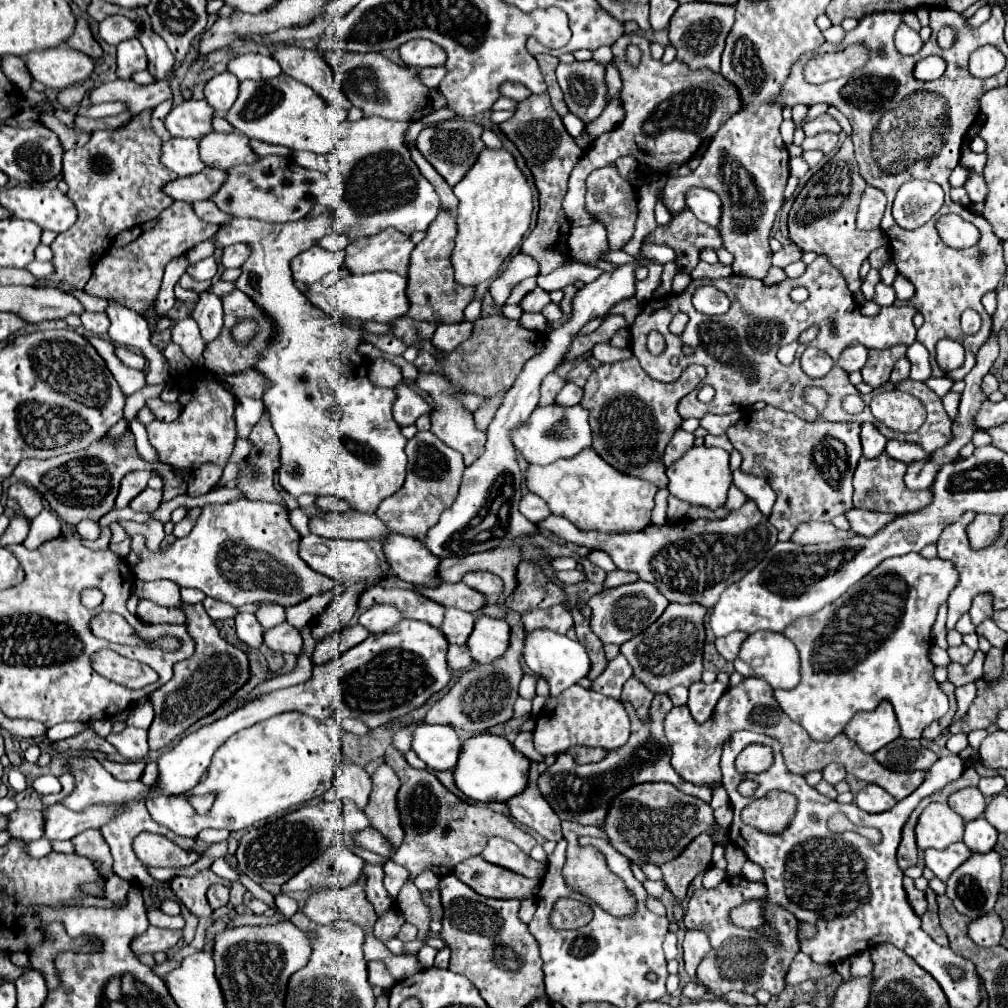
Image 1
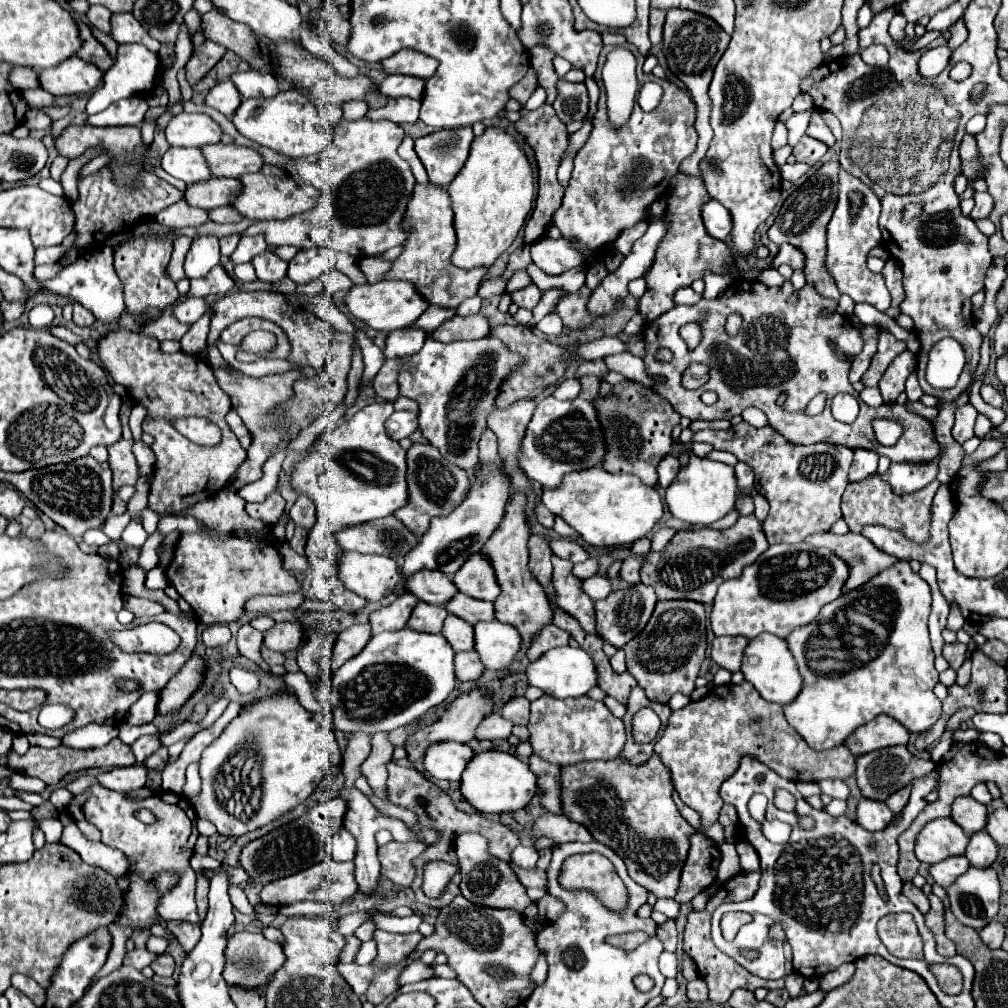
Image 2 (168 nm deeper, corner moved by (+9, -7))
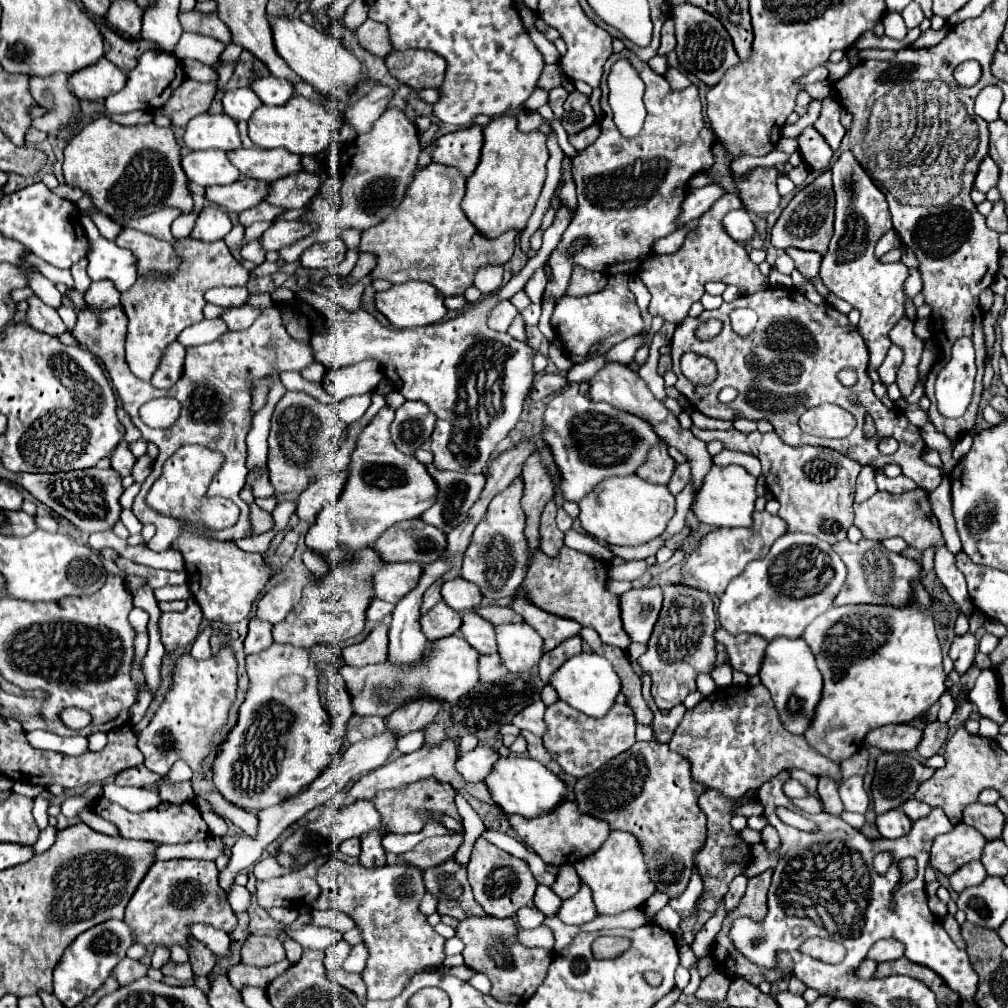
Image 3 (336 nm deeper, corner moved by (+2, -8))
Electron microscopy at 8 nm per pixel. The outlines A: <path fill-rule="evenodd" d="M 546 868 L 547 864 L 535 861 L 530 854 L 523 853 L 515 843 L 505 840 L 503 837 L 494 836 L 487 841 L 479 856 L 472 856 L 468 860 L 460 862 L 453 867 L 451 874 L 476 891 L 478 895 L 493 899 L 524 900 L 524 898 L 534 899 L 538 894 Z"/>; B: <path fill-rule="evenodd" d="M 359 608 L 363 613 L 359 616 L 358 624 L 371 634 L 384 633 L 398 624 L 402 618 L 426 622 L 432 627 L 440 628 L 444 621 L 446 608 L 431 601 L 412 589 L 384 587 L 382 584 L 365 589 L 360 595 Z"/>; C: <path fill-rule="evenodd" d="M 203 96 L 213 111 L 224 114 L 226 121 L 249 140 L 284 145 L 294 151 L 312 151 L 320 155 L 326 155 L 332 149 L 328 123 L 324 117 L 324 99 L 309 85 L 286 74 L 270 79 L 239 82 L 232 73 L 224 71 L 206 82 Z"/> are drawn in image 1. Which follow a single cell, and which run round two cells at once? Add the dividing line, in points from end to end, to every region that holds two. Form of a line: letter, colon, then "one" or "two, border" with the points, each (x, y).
A: two, border (479, 856), (490, 863), (498, 864), (513, 872), (540, 880)
B: two, border (364, 610), (377, 604), (389, 604), (403, 617)
C: two, border (240, 82), (235, 101), (222, 113)

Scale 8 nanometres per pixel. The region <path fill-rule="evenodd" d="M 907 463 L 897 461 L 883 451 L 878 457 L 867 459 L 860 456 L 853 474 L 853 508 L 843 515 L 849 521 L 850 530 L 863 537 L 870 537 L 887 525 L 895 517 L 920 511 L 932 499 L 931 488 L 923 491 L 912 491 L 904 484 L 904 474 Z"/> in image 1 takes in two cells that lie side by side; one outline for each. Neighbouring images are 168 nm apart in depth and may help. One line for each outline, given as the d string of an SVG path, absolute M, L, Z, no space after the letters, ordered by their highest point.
M886 451L873 459L860 456L852 480L853 508L899 516L926 507L932 499L931 488L923 491L908 489L904 484L905 470L907 470L907 463L889 457Z
M851 508L843 515L849 521L850 530L855 534L863 535L863 537L874 535L883 528L883 525L887 525L897 517L895 514L875 513L857 508Z

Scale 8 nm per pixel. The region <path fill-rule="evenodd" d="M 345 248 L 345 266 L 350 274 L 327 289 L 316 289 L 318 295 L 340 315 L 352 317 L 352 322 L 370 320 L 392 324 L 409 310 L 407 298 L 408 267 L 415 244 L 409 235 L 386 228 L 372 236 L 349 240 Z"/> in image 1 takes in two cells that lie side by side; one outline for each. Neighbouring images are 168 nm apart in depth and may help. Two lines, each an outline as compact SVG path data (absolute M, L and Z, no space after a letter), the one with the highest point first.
M386 228L372 236L349 240L345 248L345 266L350 274L392 271L408 278L410 254L415 244L409 235Z
M378 271L364 274L348 274L327 289L316 289L318 295L340 315L352 317L352 322L370 320L392 324L409 310L407 278L392 271Z

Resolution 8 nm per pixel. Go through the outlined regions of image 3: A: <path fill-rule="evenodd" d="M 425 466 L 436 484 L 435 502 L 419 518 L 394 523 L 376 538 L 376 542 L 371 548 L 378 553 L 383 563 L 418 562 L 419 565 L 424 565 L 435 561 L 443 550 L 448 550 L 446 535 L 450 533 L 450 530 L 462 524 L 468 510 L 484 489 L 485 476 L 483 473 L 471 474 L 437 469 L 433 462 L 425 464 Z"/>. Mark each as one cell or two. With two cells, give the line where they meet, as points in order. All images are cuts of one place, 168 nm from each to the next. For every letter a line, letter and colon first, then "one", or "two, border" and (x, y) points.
A: two, border (419, 517), (432, 525), (446, 534)

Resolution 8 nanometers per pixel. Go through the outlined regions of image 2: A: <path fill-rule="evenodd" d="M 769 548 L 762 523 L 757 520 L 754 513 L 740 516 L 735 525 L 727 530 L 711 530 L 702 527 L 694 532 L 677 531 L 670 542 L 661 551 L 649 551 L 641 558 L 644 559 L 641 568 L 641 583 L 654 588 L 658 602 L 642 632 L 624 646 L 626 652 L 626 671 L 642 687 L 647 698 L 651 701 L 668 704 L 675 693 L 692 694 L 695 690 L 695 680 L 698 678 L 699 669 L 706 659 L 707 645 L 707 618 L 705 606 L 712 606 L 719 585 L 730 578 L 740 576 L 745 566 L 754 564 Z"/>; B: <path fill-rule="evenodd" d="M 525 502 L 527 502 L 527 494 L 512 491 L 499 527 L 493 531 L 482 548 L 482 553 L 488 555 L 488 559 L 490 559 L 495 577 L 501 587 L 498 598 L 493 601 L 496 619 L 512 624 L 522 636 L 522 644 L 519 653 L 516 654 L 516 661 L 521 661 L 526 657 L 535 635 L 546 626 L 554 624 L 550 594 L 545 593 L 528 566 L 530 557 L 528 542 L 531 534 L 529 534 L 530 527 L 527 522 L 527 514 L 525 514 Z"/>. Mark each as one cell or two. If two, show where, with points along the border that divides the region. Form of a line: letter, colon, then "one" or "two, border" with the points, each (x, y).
A: two, border (658, 600), (687, 598), (695, 599), (705, 605)
B: one

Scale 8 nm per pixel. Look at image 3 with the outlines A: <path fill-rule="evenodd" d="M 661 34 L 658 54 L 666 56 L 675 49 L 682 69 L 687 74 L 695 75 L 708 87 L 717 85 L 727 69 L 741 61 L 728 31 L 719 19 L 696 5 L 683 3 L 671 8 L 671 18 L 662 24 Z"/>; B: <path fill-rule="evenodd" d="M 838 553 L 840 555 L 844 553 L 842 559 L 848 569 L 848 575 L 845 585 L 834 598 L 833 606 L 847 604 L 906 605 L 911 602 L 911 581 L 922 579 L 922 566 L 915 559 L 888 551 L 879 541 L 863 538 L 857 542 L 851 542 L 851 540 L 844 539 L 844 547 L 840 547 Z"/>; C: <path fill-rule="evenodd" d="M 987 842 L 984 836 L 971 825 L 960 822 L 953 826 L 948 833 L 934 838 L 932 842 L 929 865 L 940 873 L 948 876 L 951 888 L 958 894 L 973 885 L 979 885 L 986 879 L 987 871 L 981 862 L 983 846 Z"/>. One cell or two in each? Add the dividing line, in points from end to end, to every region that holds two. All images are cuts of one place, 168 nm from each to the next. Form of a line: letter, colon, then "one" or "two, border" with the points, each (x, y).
A: two, border (672, 18), (676, 41), (675, 48)
B: one
C: two, border (980, 860), (969, 860), (956, 868), (948, 876)

